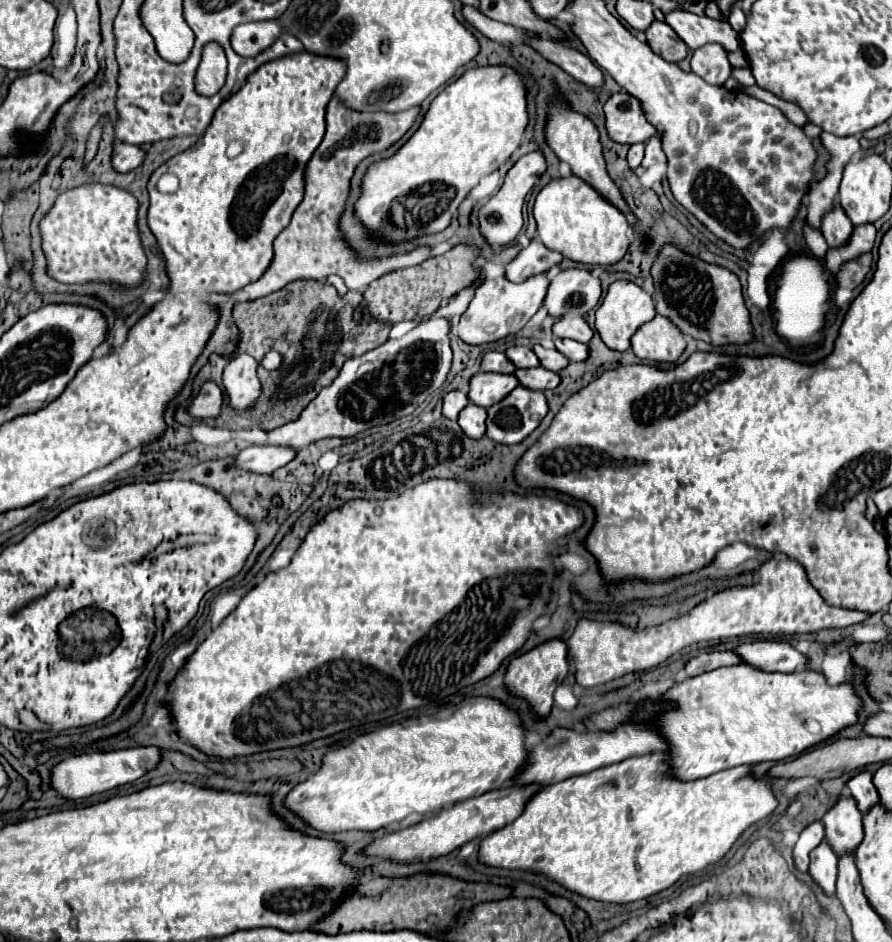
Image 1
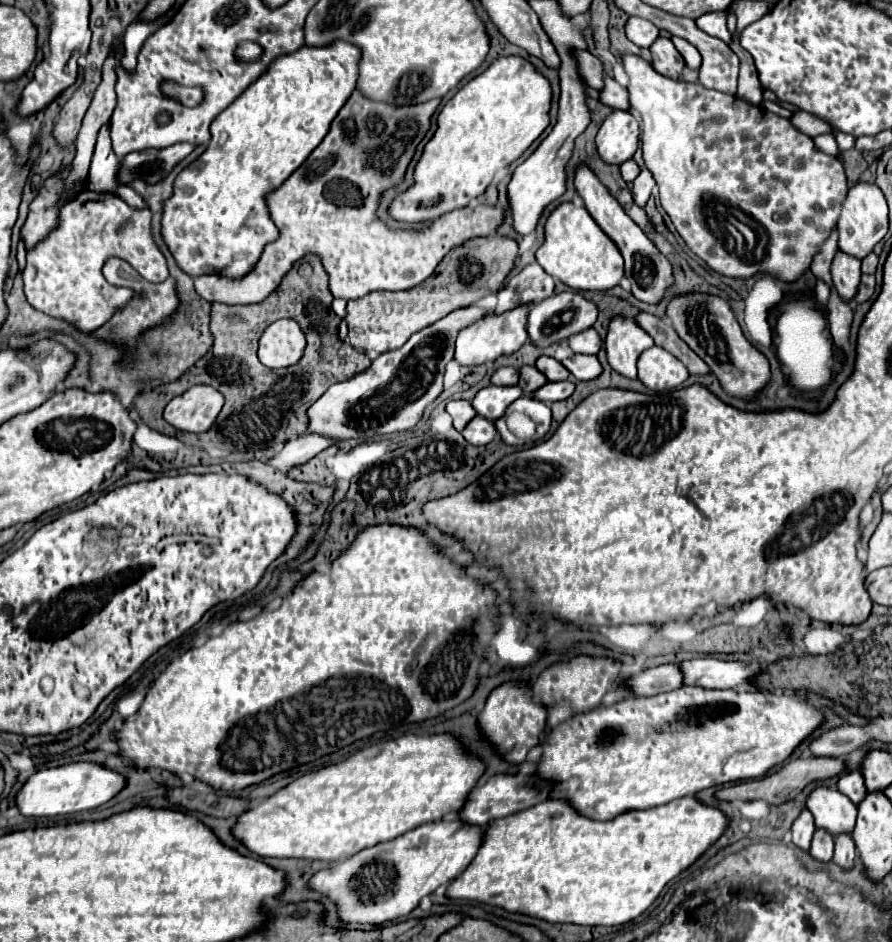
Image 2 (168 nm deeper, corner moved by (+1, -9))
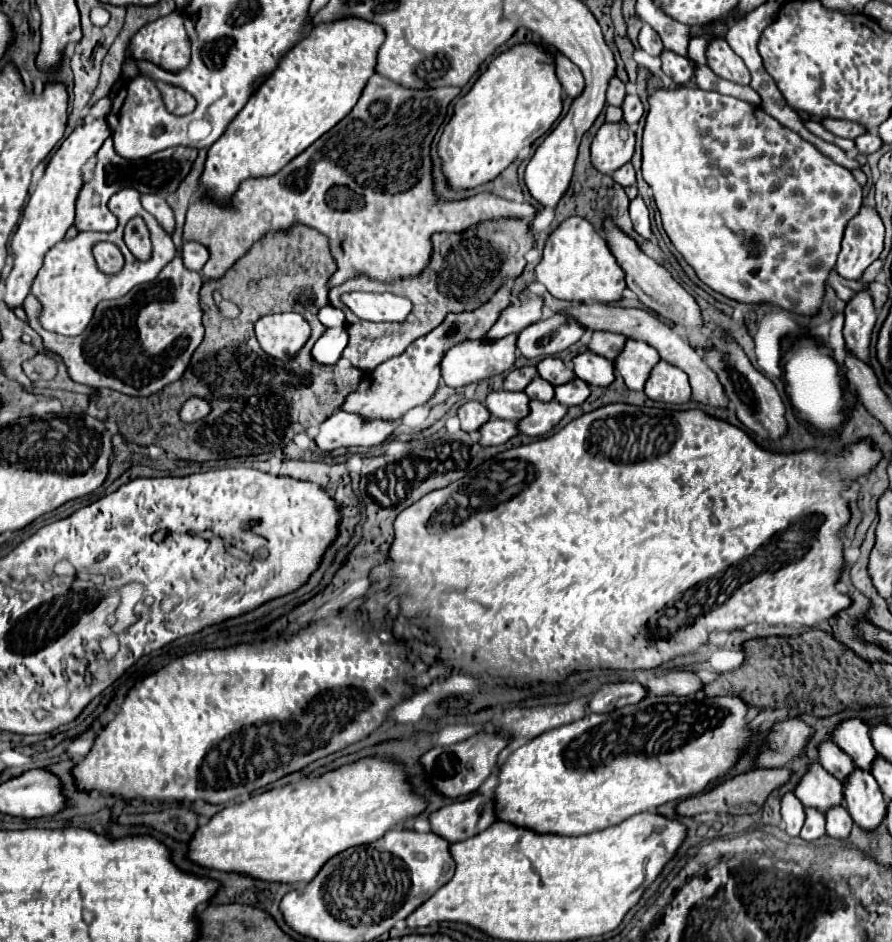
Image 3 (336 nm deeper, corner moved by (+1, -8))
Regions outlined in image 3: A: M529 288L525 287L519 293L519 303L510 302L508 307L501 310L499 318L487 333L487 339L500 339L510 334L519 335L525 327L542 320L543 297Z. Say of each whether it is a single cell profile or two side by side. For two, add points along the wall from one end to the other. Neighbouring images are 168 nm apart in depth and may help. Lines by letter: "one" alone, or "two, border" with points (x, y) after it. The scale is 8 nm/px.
A: one

